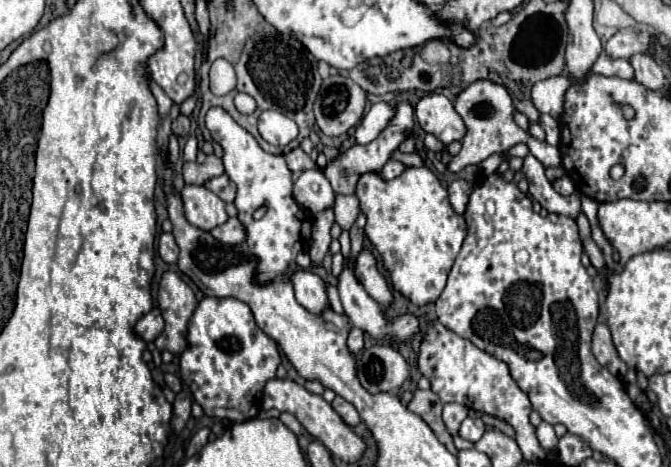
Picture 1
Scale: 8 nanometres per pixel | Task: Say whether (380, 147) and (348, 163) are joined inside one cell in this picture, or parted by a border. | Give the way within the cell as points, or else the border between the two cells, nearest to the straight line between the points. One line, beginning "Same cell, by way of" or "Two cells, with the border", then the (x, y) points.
Same cell, by way of (379, 161)

